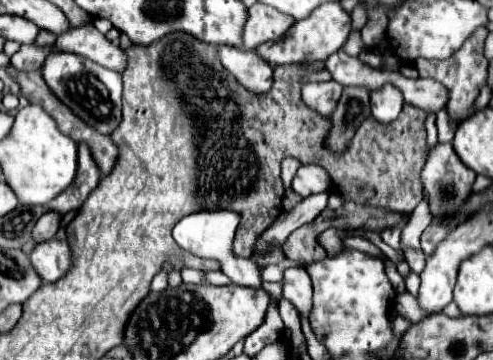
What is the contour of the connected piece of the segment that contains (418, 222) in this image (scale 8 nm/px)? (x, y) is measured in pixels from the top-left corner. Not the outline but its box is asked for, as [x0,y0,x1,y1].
[402,199,432,251]

